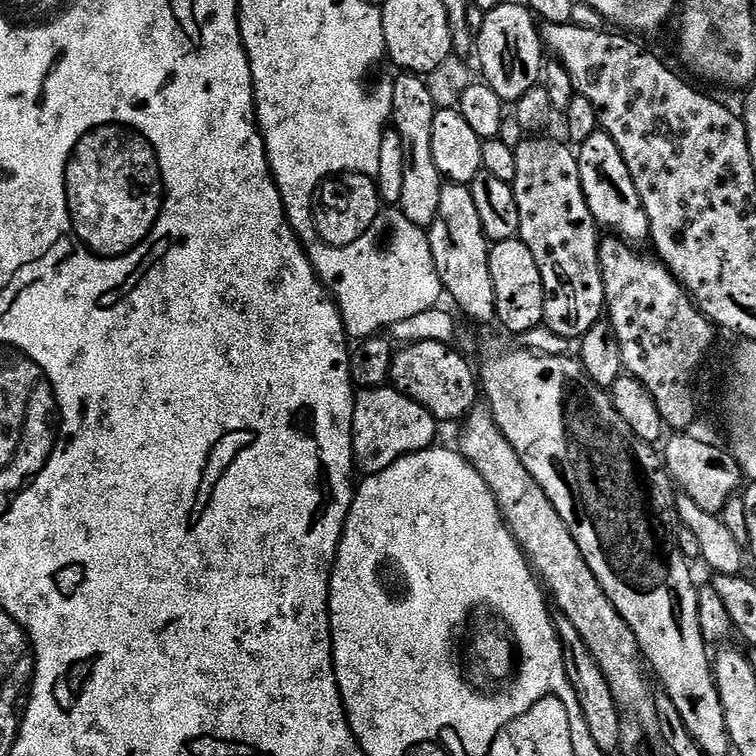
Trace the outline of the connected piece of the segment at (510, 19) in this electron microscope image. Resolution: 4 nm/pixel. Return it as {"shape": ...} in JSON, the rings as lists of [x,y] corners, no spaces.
{"shape":[[[505,2],[487,11],[482,26],[476,30],[474,52],[484,74],[483,79],[506,104],[516,103],[537,87],[541,79],[544,47],[541,31],[535,23],[537,21],[527,5]]]}

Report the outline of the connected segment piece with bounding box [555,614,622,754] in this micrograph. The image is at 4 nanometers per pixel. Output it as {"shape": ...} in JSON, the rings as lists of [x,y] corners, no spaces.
{"shape":[[[560,615],[555,617],[556,633],[562,646],[562,658],[566,678],[578,698],[578,706],[582,706],[582,718],[586,718],[586,726],[590,730],[590,738],[594,738],[594,746],[606,754],[621,751],[622,748],[622,709],[617,704],[598,662],[594,662],[594,654],[582,642],[582,635],[578,634],[570,619]]]}

